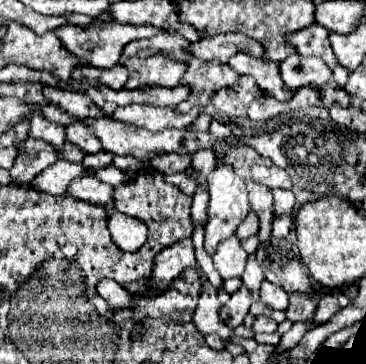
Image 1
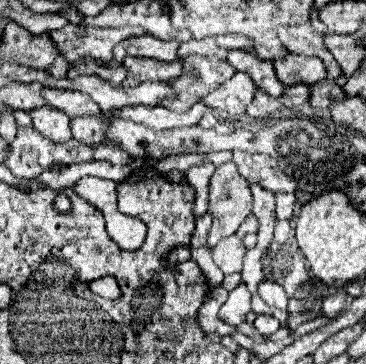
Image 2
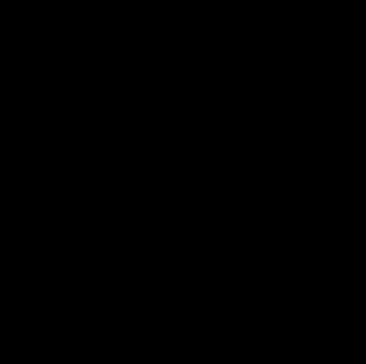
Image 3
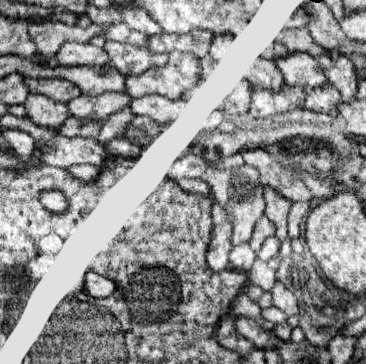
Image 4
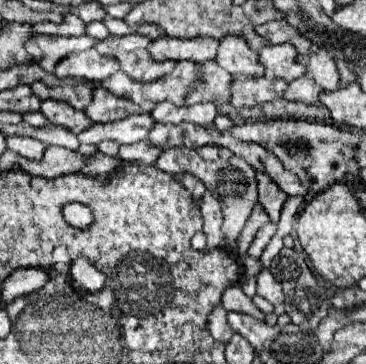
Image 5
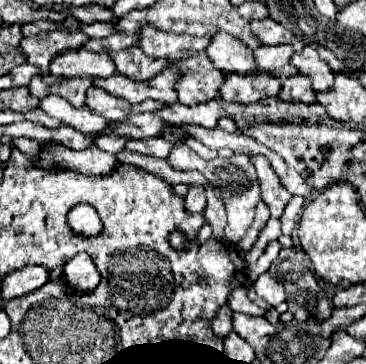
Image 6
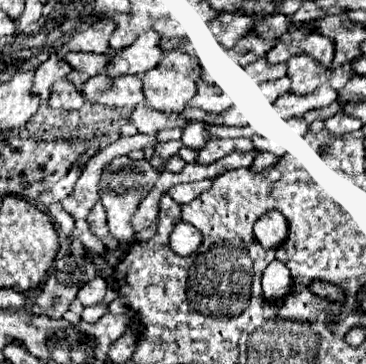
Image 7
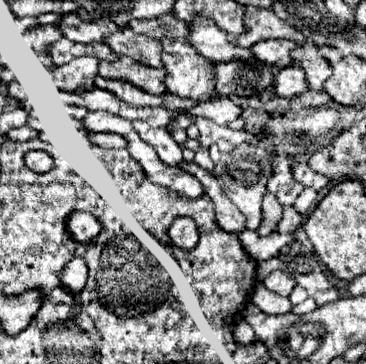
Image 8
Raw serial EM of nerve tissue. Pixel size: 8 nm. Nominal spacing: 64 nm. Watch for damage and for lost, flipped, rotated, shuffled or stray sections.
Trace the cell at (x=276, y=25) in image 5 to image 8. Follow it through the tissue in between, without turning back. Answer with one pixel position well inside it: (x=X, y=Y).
(x=262, y=24)

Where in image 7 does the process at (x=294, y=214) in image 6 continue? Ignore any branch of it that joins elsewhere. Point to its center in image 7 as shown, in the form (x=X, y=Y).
(x=63, y=222)

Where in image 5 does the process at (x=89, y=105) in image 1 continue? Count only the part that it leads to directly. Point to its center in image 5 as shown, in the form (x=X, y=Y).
(x=77, y=96)

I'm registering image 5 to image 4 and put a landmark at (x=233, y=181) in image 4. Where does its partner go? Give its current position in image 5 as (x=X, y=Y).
(x=223, y=174)

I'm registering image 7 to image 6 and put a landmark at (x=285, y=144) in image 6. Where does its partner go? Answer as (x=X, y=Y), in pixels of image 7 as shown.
(x=71, y=152)

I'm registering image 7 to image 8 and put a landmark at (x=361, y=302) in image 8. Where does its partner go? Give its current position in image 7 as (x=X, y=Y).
(x=13, y=313)

